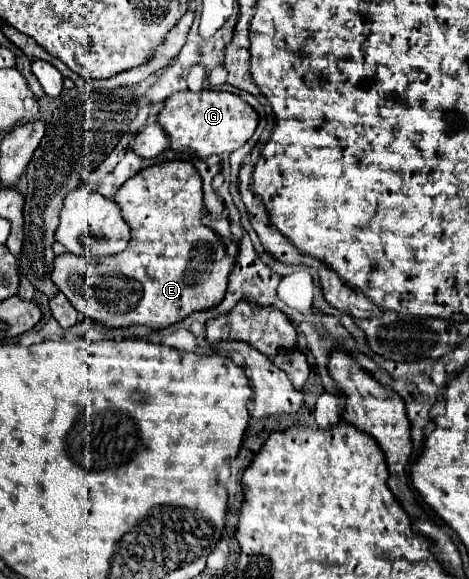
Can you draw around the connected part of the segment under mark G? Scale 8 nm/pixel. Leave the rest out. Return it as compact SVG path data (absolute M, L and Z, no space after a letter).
M180 91L170 95L164 101L164 109L158 113L158 123L164 127L164 133L170 139L170 147L174 151L192 151L196 157L210 157L210 155L224 155L232 153L238 147L242 147L254 133L258 125L258 113L244 103L238 95L222 93L222 91Z

